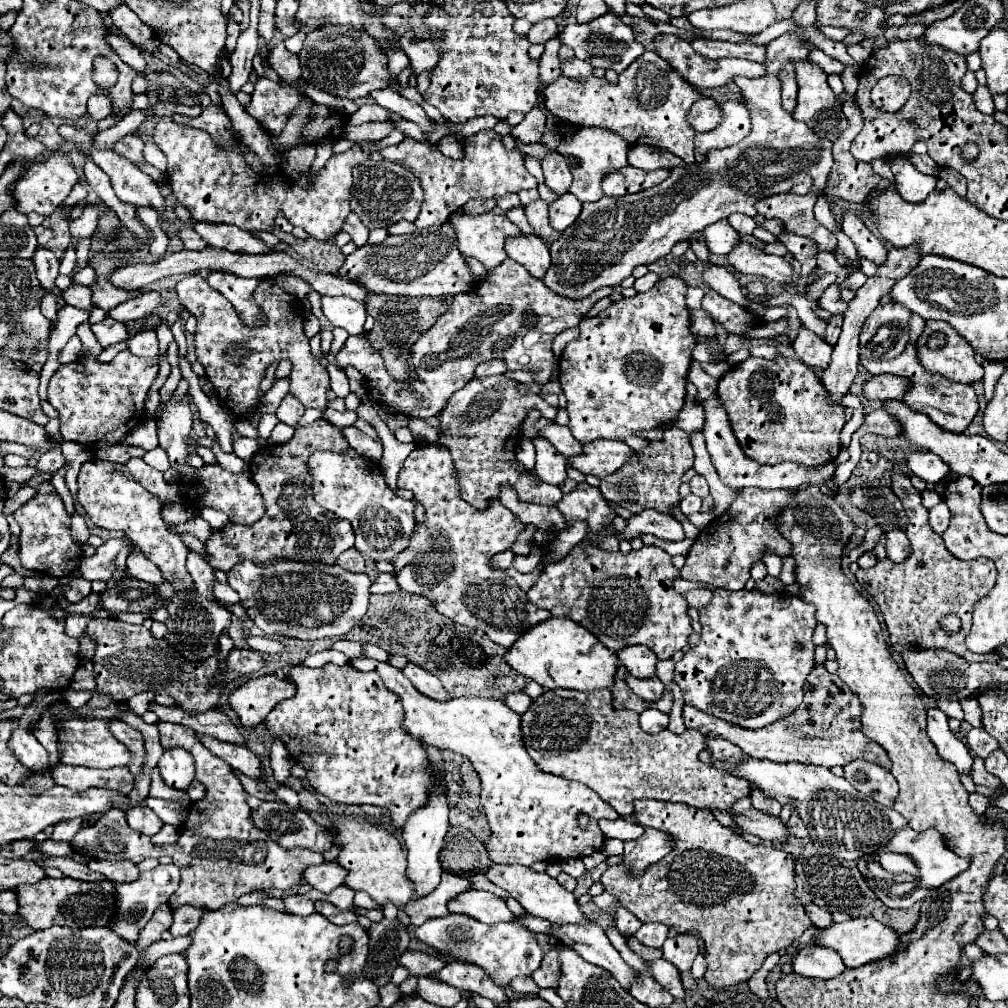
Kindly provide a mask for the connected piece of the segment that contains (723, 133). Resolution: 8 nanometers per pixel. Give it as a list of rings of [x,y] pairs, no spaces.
[[[736,100],[720,102],[720,110],[722,110],[722,122],[714,128],[714,132],[696,134],[694,138],[696,150],[700,150],[702,154],[714,148],[726,148],[730,144],[736,144],[744,140],[752,130],[750,114],[742,102]]]

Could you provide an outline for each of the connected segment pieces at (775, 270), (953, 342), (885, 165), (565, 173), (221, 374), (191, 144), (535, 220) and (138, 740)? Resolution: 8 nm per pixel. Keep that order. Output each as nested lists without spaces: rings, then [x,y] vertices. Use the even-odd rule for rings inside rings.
[[[738,240],[738,246],[734,246],[726,258],[728,264],[740,274],[764,276],[776,282],[786,282],[792,276],[792,266],[784,258],[770,256],[746,240]]]
[[[930,322],[926,324],[926,330],[922,332],[918,340],[918,356],[924,368],[930,372],[938,372],[950,380],[974,384],[980,382],[984,376],[984,370],[974,360],[974,350],[966,340],[958,338],[958,332],[950,332],[948,324],[942,322]],[[934,332],[942,332],[946,338],[950,338],[950,344],[944,344],[940,350],[930,350],[928,340]]]
[[[876,158],[870,162],[870,166],[874,168],[876,174],[880,174],[882,178],[888,178],[892,184],[894,184],[894,178],[892,178],[892,172],[890,172],[890,162],[884,160],[884,158]]]
[[[552,152],[542,160],[542,170],[544,170],[544,184],[556,196],[568,194],[570,184],[572,184],[572,174],[566,160],[558,152]]]
[[[198,274],[180,280],[176,284],[176,294],[180,304],[198,320],[196,356],[206,370],[206,378],[214,384],[220,402],[236,416],[250,416],[256,410],[256,394],[260,392],[260,382],[266,376],[266,368],[274,362],[288,360],[288,356],[292,356],[292,380],[296,382],[296,388],[314,388],[314,406],[306,408],[326,410],[330,390],[328,370],[310,354],[310,342],[304,334],[302,302],[296,296],[290,296],[286,290],[276,286],[272,278],[260,280],[254,296],[264,310],[268,324],[266,328],[246,328],[230,302],[220,292],[210,288]]]
[[[172,118],[158,120],[154,142],[168,158],[166,174],[174,196],[192,212],[194,220],[234,224],[248,232],[272,232],[276,216],[282,214],[292,226],[300,226],[312,238],[320,240],[340,232],[342,222],[350,214],[352,168],[370,158],[368,148],[354,146],[348,152],[332,154],[318,172],[306,170],[300,178],[292,178],[282,166],[264,166],[242,140],[236,138],[228,148],[222,148],[208,132],[182,128]]]
[[[542,198],[526,204],[524,206],[524,214],[526,214],[530,226],[538,232],[538,236],[542,240],[546,240],[548,244],[558,240],[560,232],[554,232],[554,228],[550,228],[550,222],[548,222],[548,204]]]
[[[122,720],[110,722],[110,730],[114,730],[114,736],[124,746],[128,746],[128,750],[132,754],[132,760],[128,764],[128,770],[132,772],[132,776],[140,776],[142,774],[142,768],[144,768],[144,762],[146,762],[146,748],[144,748],[142,734],[138,730],[134,730],[132,726],[128,726],[126,722],[122,722]]]

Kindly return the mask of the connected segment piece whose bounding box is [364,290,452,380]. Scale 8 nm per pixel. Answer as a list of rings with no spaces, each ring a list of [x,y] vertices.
[[[366,290],[366,312],[376,320],[372,332],[368,334],[368,340],[374,350],[380,352],[384,358],[384,364],[388,372],[396,380],[406,380],[406,368],[410,358],[412,344],[446,312],[446,308],[452,304],[452,296],[446,298],[408,298],[408,296],[386,296],[386,294],[374,294]]]

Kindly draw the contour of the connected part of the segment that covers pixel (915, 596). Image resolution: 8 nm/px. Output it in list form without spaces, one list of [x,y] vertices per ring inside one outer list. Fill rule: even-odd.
[[[894,470],[892,490],[902,500],[906,516],[908,516],[906,534],[908,534],[912,552],[900,564],[886,558],[886,560],[880,560],[874,568],[866,568],[866,570],[860,568],[856,572],[858,584],[872,596],[872,600],[878,604],[884,616],[886,628],[890,632],[892,648],[900,652],[914,646],[916,648],[942,646],[974,662],[1000,660],[1002,654],[998,652],[974,654],[964,644],[964,638],[968,636],[970,626],[972,626],[972,604],[980,600],[982,596],[986,596],[986,592],[990,592],[990,588],[994,586],[994,580],[996,580],[994,562],[988,558],[976,558],[976,560],[964,562],[952,556],[946,550],[942,538],[932,528],[928,528],[928,510],[922,506],[920,492],[912,486],[912,482],[900,470]],[[950,612],[956,612],[962,618],[962,630],[956,636],[946,636],[946,632],[942,632],[940,628],[940,618]]]

